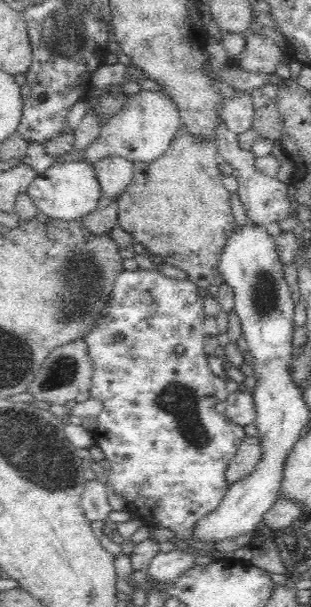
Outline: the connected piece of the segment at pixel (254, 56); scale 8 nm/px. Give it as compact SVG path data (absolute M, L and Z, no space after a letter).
M250 28L242 34L247 40L247 47L243 54L241 54L239 65L241 69L245 70L245 73L258 73L268 74L270 77L275 77L276 68L282 62L282 52L270 38L266 36L254 34Z

